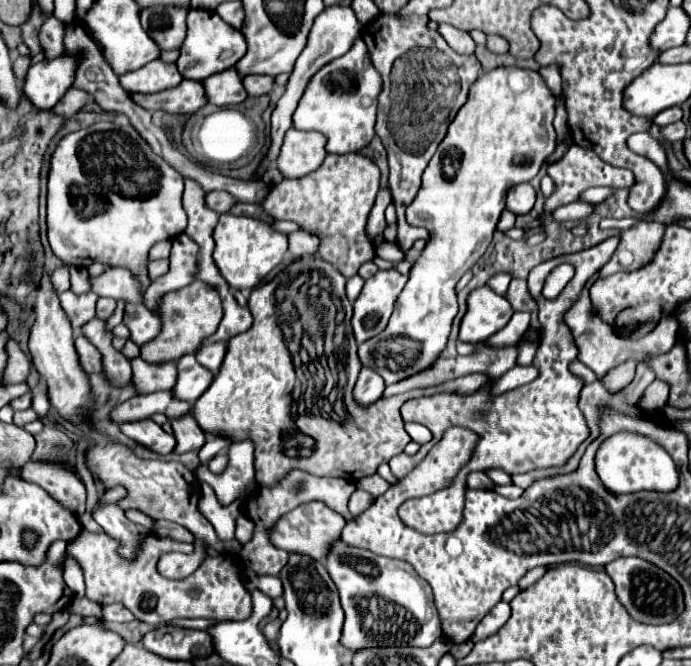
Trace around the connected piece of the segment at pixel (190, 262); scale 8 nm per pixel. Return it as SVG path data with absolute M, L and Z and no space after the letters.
M181 234L173 240L173 250L171 250L171 266L169 272L157 280L153 280L153 284L147 288L145 292L145 304L149 310L155 312L157 304L159 304L159 296L163 296L165 292L183 288L185 284L189 284L197 272L197 260L193 260L193 256L197 256L197 244L193 244L193 240L189 240L189 236Z

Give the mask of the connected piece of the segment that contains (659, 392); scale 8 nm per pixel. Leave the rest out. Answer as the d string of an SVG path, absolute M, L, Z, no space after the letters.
M655 380L641 398L641 408L661 408L669 396L669 384L663 380Z

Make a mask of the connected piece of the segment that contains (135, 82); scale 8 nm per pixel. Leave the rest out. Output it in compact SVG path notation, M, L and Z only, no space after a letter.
M153 60L153 62L145 64L143 68L121 76L119 84L127 94L135 94L135 92L153 94L153 92L161 92L161 90L173 88L181 80L183 78L177 72L175 64L165 64L161 60Z

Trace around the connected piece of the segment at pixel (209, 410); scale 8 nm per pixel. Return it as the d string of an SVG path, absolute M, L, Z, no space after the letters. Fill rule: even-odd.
M317 260L317 270L323 270L323 274L327 274L327 280L331 282L331 288L335 290L336 297L340 299L345 315L343 320L345 336L349 343L347 350L343 352L343 358L341 358L341 364L339 364L337 372L333 372L333 360L337 360L337 354L333 352L331 356L327 356L325 378L323 378L323 386L319 386L319 394L299 394L299 406L305 408L305 410L299 410L299 408L293 406L295 366L293 366L293 356L289 354L289 348L285 344L283 330L279 326L279 318L277 318L277 310L275 310L275 290L277 290L275 278L271 282L251 290L247 306L249 306L249 312L253 316L253 326L247 332L237 334L227 342L227 354L225 354L225 360L223 360L217 376L213 378L207 392L193 406L193 416L205 432L225 434L233 440L251 438L255 442L255 474L257 474L259 484L263 484L263 486L279 484L291 470L297 470L297 468L305 470L305 472L311 472L315 476L339 476L339 478L345 476L349 482L357 482L363 476L373 474L379 464L389 462L395 454L401 454L403 448L409 444L409 434L403 428L403 418L401 418L401 412L399 412L399 408L409 398L431 396L431 394L437 394L437 392L469 394L469 392L475 392L477 388L481 388L481 384L485 384L485 380L487 380L487 376L481 376L481 374L467 374L467 376L459 376L455 380L443 382L439 386L419 388L419 390L411 390L411 392L405 392L405 394L381 398L377 404L371 404L369 408L357 408L357 404L353 404L353 394L351 392L353 392L357 374L361 370L361 364L359 364L358 347L350 323L353 315L353 304L346 296L345 278L337 269L325 260ZM307 442L311 446L309 446L309 452L303 454L303 446ZM319 444L333 444L333 446L315 448Z

